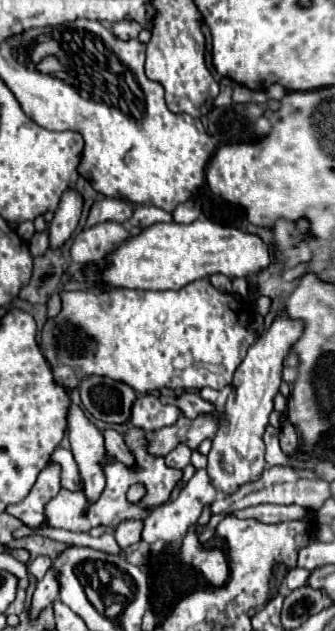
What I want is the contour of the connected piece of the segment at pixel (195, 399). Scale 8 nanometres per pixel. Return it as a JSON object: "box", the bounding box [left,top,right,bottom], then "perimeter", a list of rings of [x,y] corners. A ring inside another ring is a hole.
{"box":[170,392,214,418],"perimeter":[[[182,392],[180,396],[172,398],[170,402],[176,404],[176,406],[180,408],[180,412],[182,412],[184,416],[188,416],[188,418],[198,416],[200,412],[210,412],[210,410],[214,410],[214,406],[212,406],[210,402],[204,402],[198,394],[192,394],[192,392]]]}

